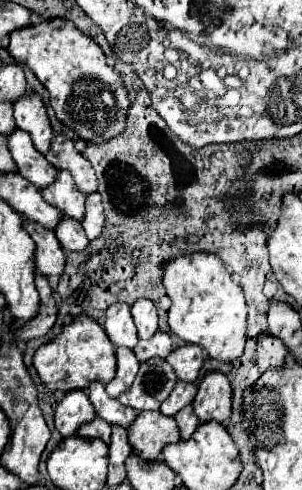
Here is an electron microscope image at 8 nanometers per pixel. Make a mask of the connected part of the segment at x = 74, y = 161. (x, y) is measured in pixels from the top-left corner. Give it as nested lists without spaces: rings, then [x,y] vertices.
[[[54,134],[50,150],[44,156],[52,166],[68,170],[74,176],[80,192],[90,194],[96,190],[98,180],[92,164],[74,148],[74,142],[66,134]]]

